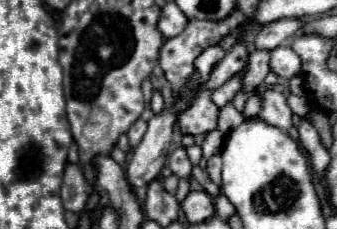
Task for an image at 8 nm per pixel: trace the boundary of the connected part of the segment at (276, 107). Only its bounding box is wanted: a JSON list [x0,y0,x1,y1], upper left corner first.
[259,87,293,131]

